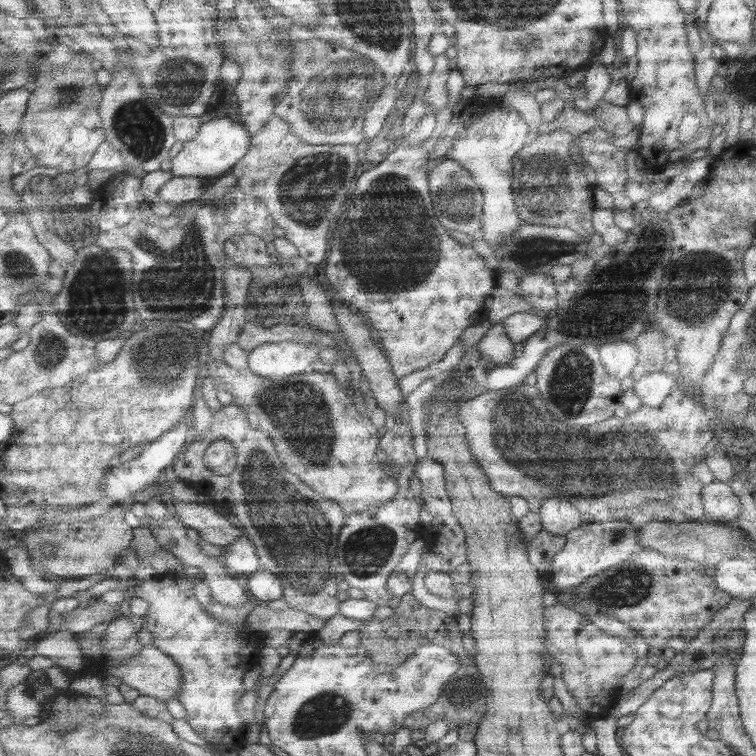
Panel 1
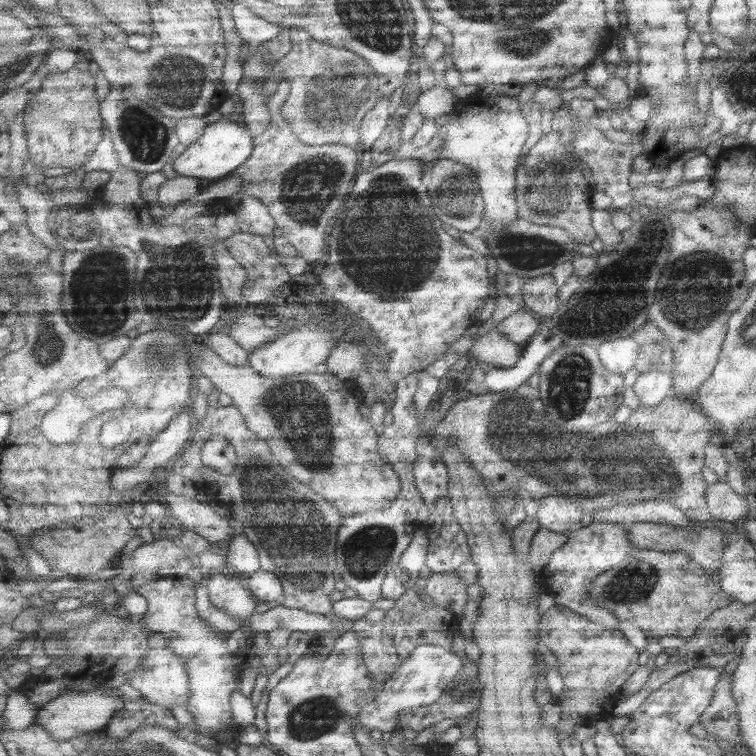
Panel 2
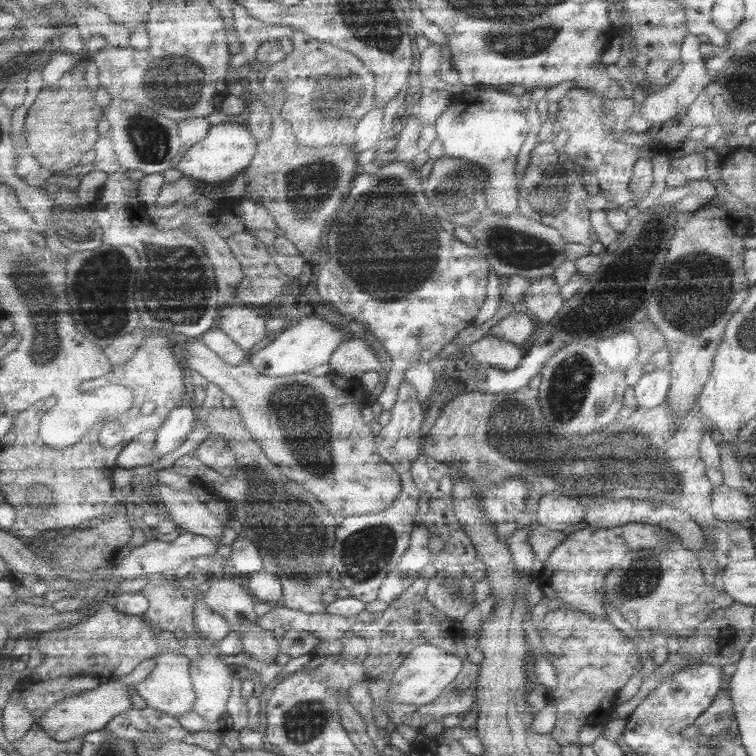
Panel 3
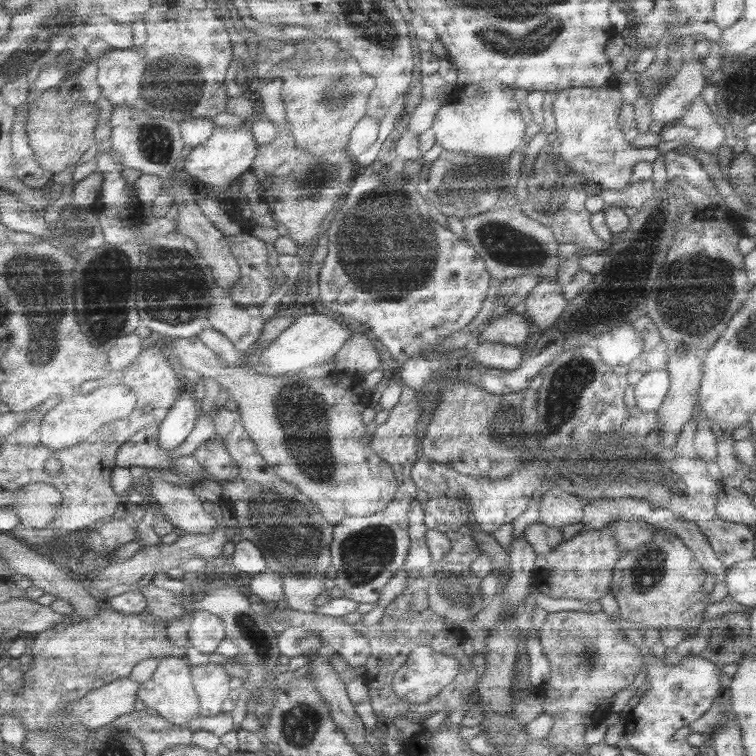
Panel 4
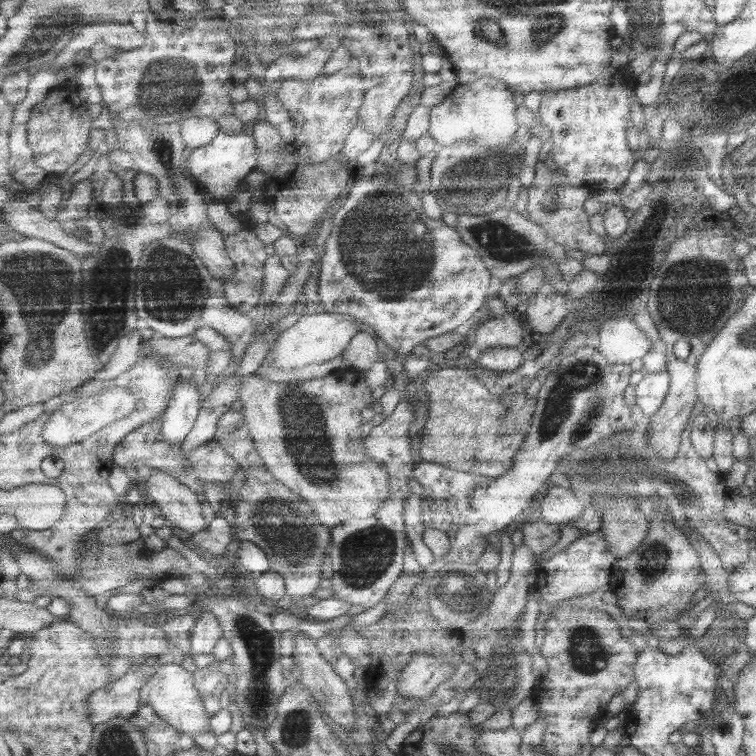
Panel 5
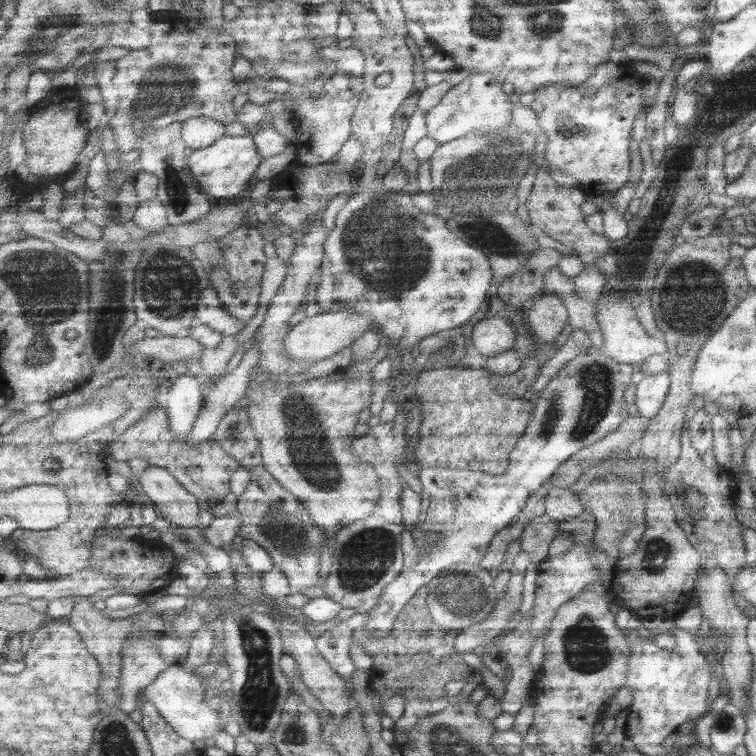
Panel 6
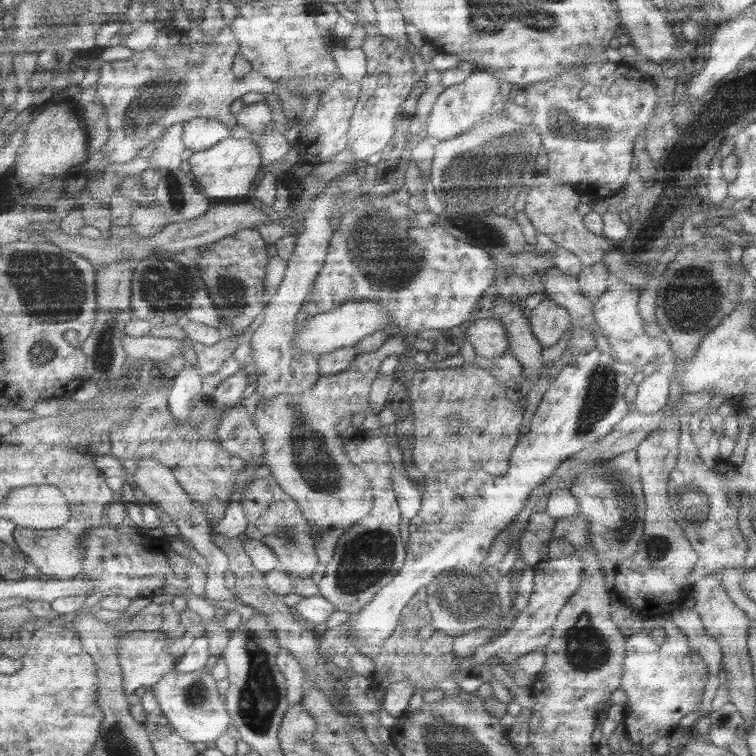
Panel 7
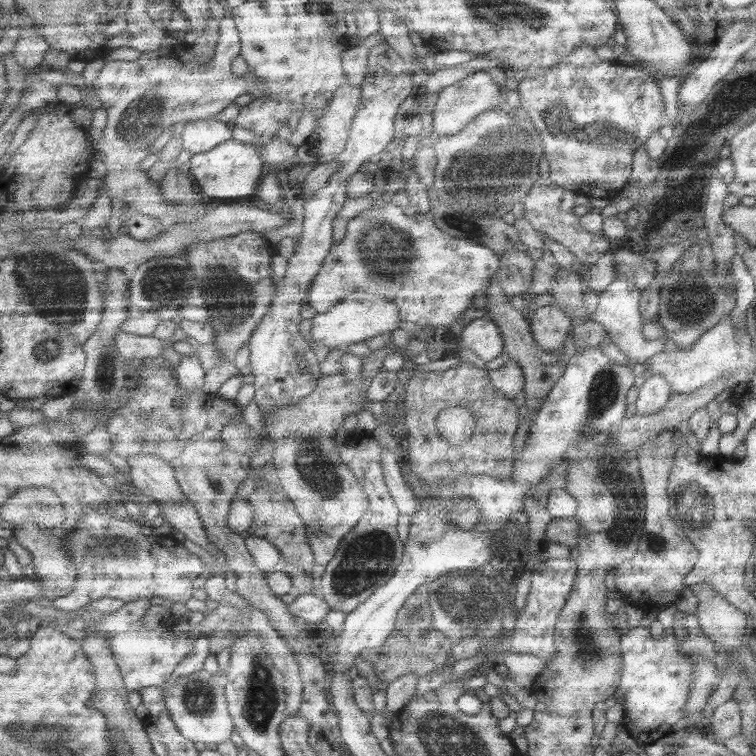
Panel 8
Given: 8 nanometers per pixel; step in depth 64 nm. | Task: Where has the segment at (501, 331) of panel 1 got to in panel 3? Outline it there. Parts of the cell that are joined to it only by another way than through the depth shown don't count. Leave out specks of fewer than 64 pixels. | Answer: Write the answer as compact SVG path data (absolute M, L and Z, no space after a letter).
M489 332L479 342L471 344L467 348L467 352L473 356L473 360L495 366L495 368L503 368L503 370L519 368L523 356L525 356L521 346L517 346L505 338L499 338L493 332Z

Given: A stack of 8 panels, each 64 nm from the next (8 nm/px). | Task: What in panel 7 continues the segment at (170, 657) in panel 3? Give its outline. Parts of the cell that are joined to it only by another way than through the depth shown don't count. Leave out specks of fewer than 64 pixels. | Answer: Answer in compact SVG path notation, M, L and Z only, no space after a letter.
M175 668L169 674L165 674L165 678L155 688L151 688L151 692L159 700L161 710L165 712L165 716L169 718L169 722L181 734L183 740L189 740L193 744L197 742L217 744L223 734L233 732L231 714L229 714L229 708L225 706L227 702L219 696L215 678L205 670L183 674L183 672L177 672Z

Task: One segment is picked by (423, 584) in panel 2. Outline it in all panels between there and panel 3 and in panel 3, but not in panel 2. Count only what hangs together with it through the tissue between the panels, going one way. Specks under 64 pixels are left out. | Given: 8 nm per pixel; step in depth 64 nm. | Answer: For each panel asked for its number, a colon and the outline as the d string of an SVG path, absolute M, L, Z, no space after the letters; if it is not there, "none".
3: M419 578L399 600L395 600L385 612L383 616L375 622L375 624L365 624L361 620L355 620L351 632L357 638L363 638L369 646L369 656L365 660L365 670L369 672L369 694L373 700L383 702L389 698L389 688L391 688L391 680L395 680L397 670L403 666L403 662L413 654L413 650L417 646L423 644L433 644L449 654L461 656L461 660L465 660L465 670L463 674L457 678L457 682L453 682L453 686L449 686L449 690L433 704L429 706L393 706L393 724L405 724L413 730L417 730L417 734L429 724L429 722L439 722L445 716L459 716L463 718L467 712L473 712L477 708L477 692L479 692L479 674L481 674L481 664L473 664L467 656L467 648L469 648L469 638L463 632L463 626L459 622L449 620L447 614L441 614L441 610L437 610L431 602L429 602L429 580L427 578Z

